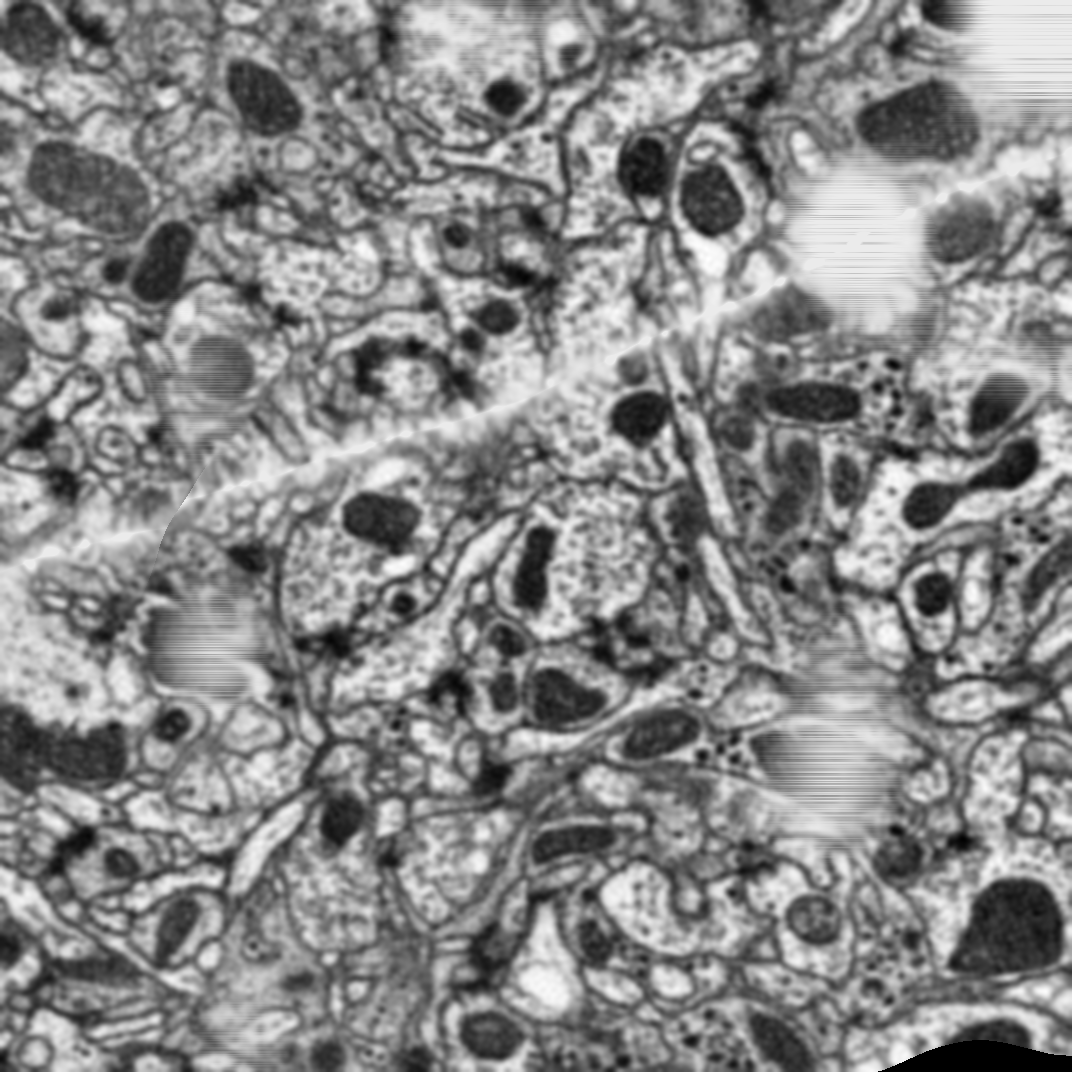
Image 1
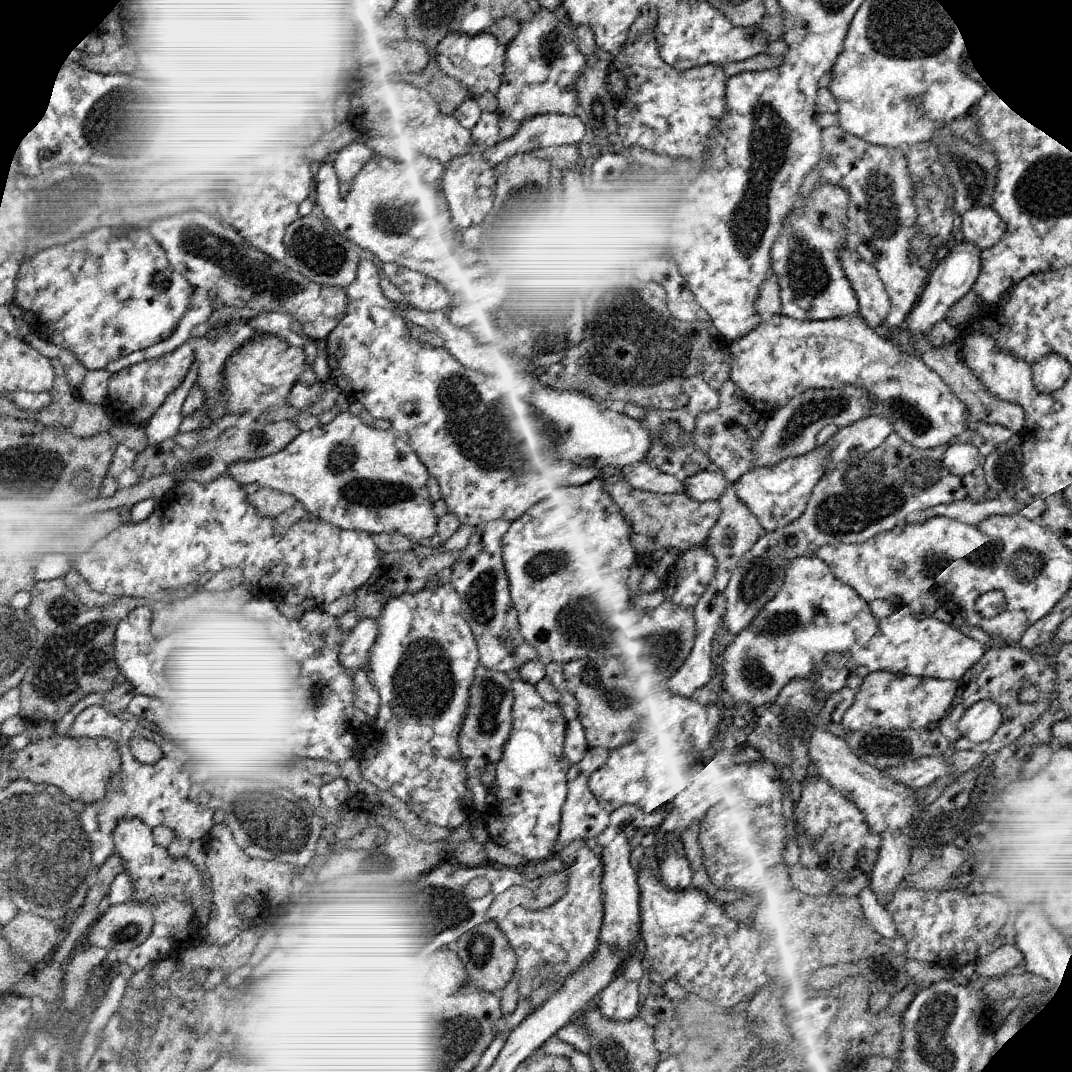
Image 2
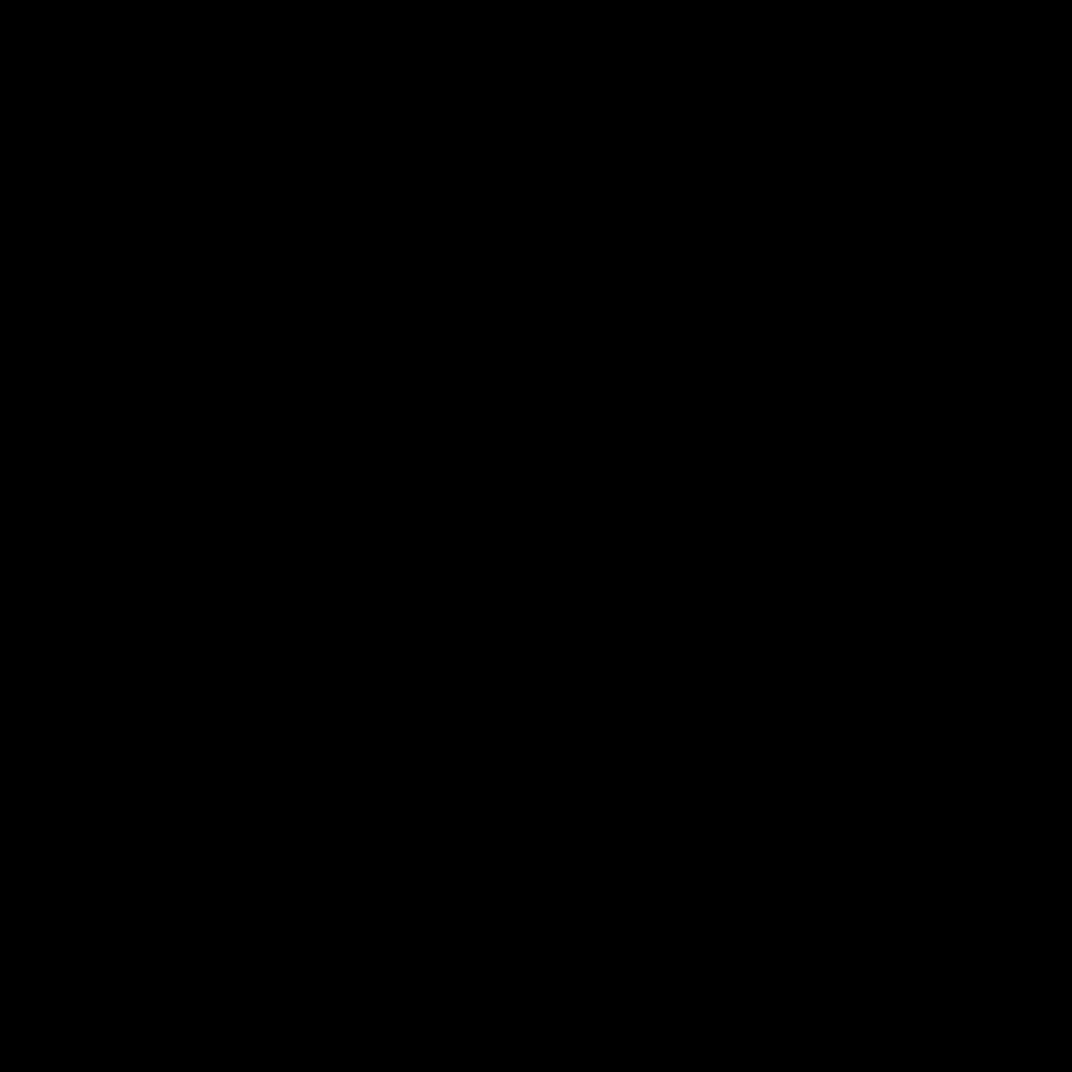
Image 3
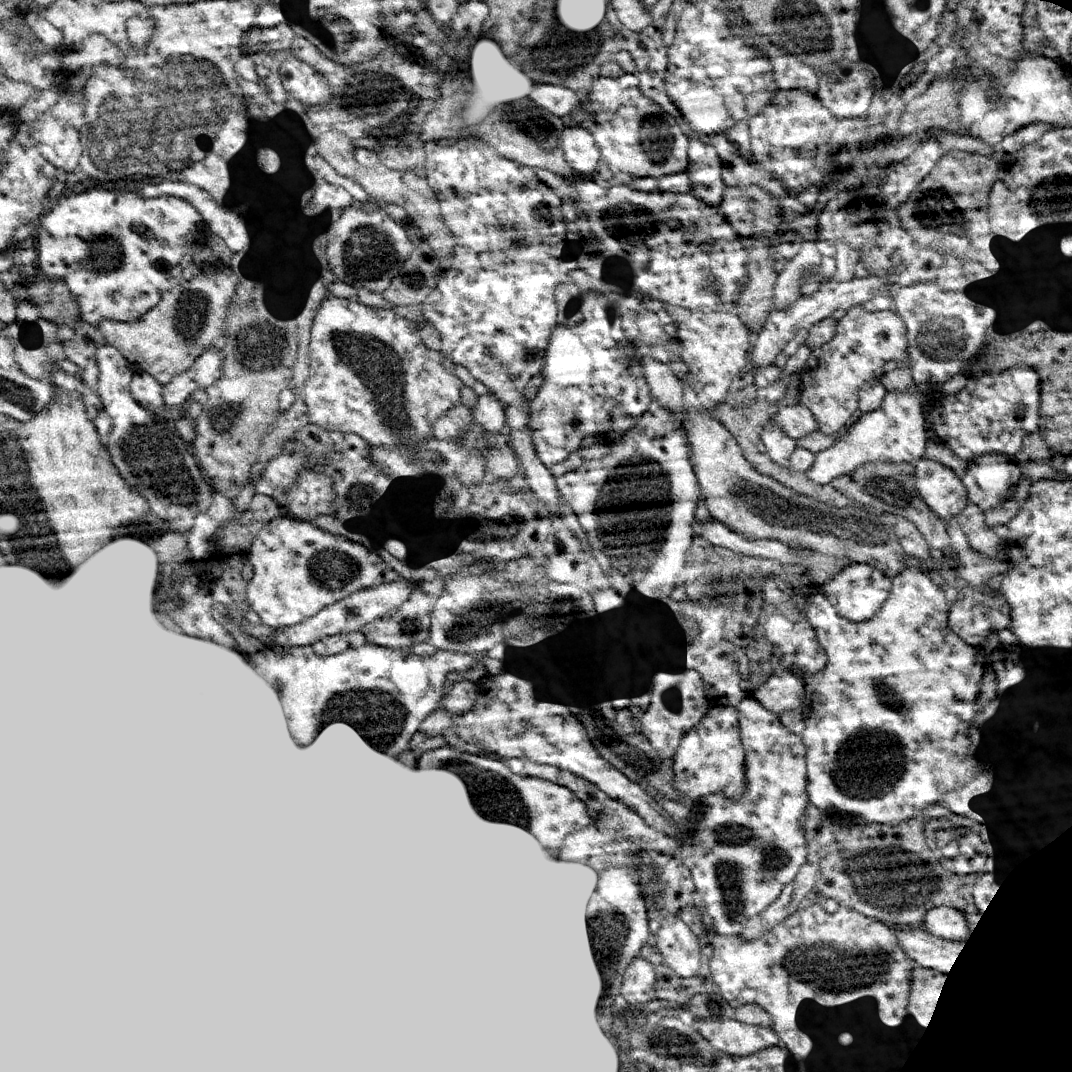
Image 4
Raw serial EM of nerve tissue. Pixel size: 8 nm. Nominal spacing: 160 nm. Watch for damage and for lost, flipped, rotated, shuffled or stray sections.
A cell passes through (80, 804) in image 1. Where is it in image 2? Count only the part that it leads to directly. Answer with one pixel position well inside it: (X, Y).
(591, 980)

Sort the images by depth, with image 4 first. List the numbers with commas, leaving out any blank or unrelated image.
4, 2, 1

